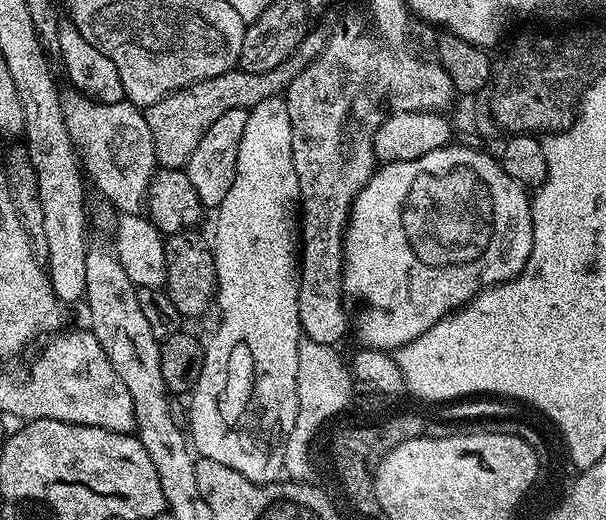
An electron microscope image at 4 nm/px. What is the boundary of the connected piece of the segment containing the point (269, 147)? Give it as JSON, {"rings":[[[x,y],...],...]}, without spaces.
{"rings":[[[281,95],[273,96],[272,98],[264,98],[264,102],[256,102],[254,108],[248,111],[248,122],[244,125],[244,138],[240,138],[240,150],[236,154],[236,178],[232,182],[232,190],[228,190],[228,198],[224,198],[224,202],[218,205],[216,209],[216,215],[218,215],[218,221],[214,224],[214,244],[212,240],[212,251],[214,254],[214,269],[218,275],[218,286],[216,289],[216,308],[222,311],[222,317],[218,320],[218,329],[214,332],[214,337],[211,338],[210,344],[205,345],[204,351],[206,357],[204,358],[204,366],[200,370],[200,378],[196,382],[193,392],[189,393],[188,400],[190,400],[190,430],[188,428],[188,440],[192,445],[193,451],[197,453],[199,457],[215,460],[220,462],[224,466],[232,466],[232,470],[236,470],[240,474],[244,474],[244,478],[248,478],[253,484],[272,484],[275,483],[283,475],[285,466],[285,448],[287,433],[293,430],[293,424],[296,422],[297,416],[297,364],[298,356],[300,351],[300,345],[304,340],[304,333],[302,330],[302,323],[300,322],[300,310],[298,309],[298,281],[300,279],[300,208],[296,201],[299,199],[298,194],[298,179],[296,178],[296,166],[292,162],[292,122],[288,118],[288,106],[286,105],[285,99]]]}

